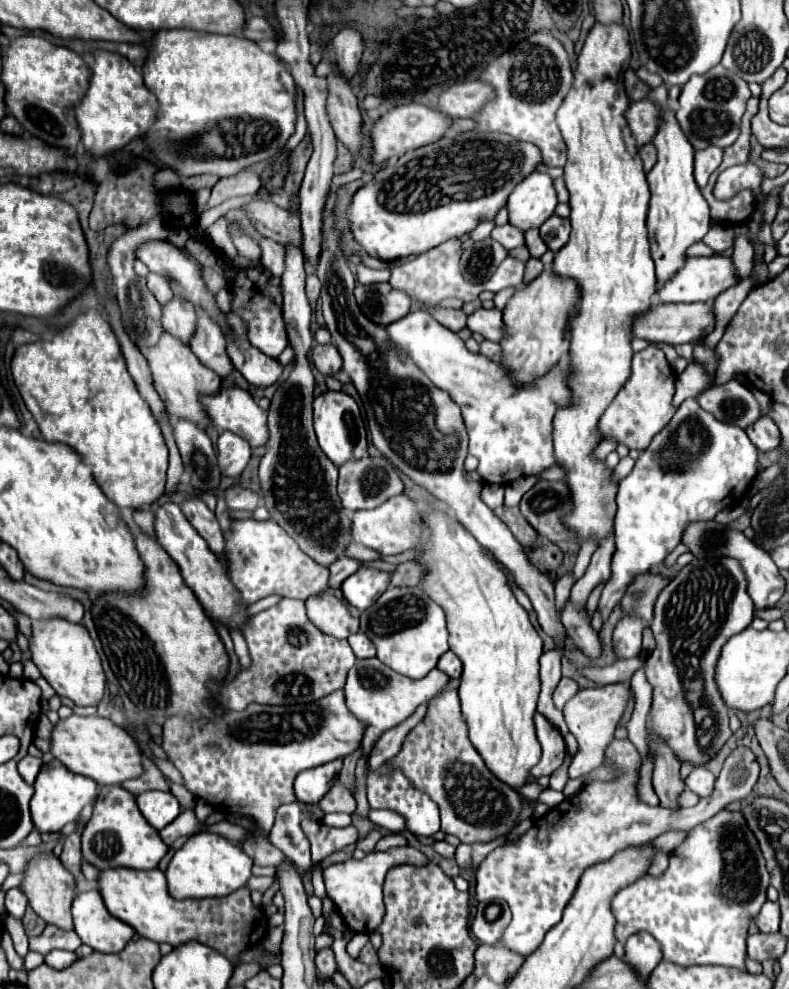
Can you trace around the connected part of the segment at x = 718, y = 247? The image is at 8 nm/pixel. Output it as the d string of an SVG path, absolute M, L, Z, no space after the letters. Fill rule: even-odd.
M712 225L710 231L704 235L702 243L706 243L714 253L724 253L732 247L734 231L728 225Z

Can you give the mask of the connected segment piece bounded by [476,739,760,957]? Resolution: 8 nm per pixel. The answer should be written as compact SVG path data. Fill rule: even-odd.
M614 739L606 749L606 761L612 761L614 767L622 771L616 781L594 781L584 791L580 791L580 795L564 799L544 817L536 819L530 831L514 845L494 849L478 867L477 900L492 903L495 899L502 899L512 909L512 923L496 947L510 949L522 957L530 955L534 949L538 949L544 935L560 923L562 911L576 893L580 877L588 867L608 861L614 853L630 845L638 847L648 843L666 831L688 831L696 823L704 823L728 803L752 795L752 787L756 785L760 769L754 753L748 751L748 747L736 747L726 759L716 779L716 789L710 797L700 799L698 805L690 809L666 809L650 807L640 801L638 769L642 759L628 739Z

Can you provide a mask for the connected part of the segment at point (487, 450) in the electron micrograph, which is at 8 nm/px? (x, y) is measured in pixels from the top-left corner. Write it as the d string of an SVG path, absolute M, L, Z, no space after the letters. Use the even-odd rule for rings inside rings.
M416 309L404 319L390 323L386 331L390 341L396 343L436 387L444 389L460 405L470 435L468 453L480 461L476 471L486 483L508 485L522 475L536 475L556 463L552 453L552 419L554 413L570 401L566 357L548 379L540 379L536 387L520 387L520 391L516 391L516 387L504 379L500 363L480 353L470 353L456 333L436 323L424 309Z

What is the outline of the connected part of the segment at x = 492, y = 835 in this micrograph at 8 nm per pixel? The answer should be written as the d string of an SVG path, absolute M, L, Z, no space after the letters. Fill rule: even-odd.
M458 691L442 693L430 701L426 719L406 735L402 751L390 759L388 765L400 767L416 787L438 803L442 831L458 837L460 843L494 841L508 835L518 823L522 813L520 795L486 767L470 743L468 727L460 713Z

